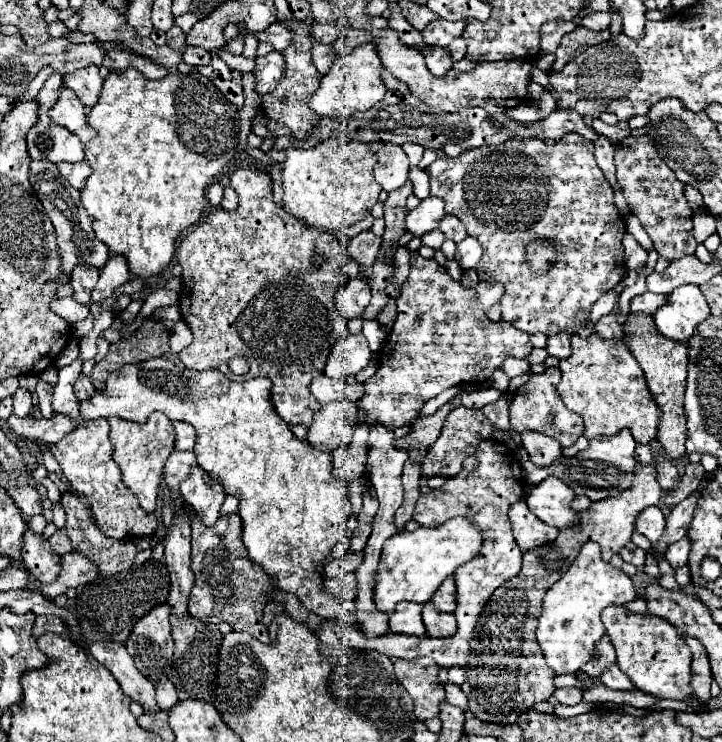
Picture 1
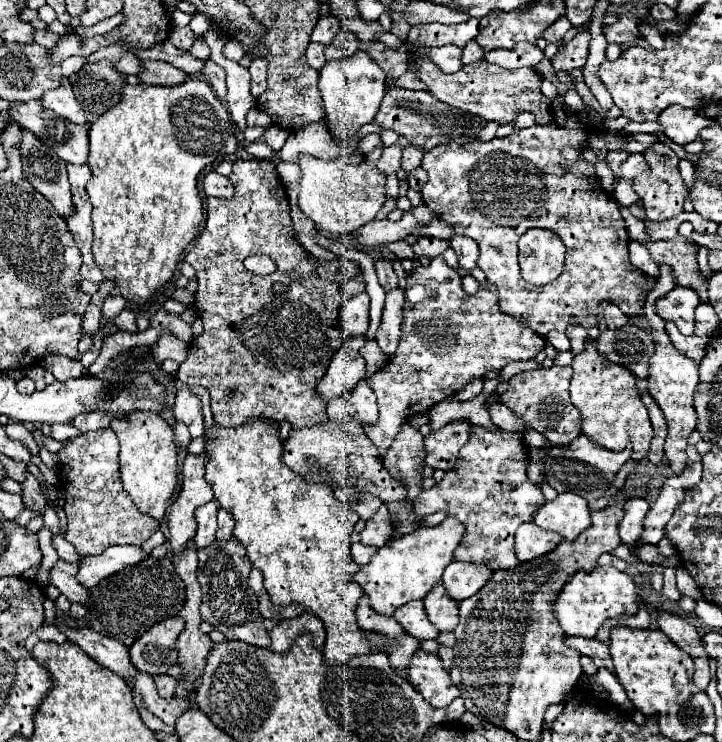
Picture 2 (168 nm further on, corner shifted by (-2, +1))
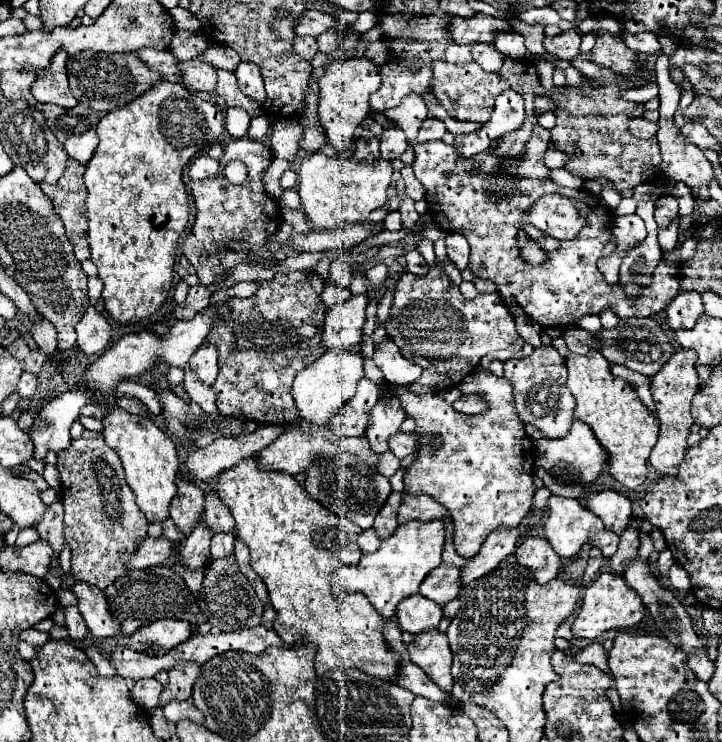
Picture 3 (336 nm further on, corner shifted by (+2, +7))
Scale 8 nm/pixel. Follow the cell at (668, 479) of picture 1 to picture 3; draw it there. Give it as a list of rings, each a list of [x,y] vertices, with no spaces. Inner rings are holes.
[[[612,364],[610,370],[612,370],[614,376],[626,380],[626,382],[636,390],[636,394],[638,394],[640,400],[648,406],[648,410],[652,410],[652,412],[656,410],[656,408],[654,408],[654,400],[652,400],[652,396],[650,396],[650,380],[648,380],[644,374],[634,372],[634,370],[628,370],[628,368],[624,368],[624,366],[616,366],[616,364]]]

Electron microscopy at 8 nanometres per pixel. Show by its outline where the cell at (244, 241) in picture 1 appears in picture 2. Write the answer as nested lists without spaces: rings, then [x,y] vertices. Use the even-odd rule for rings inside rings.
[[[238,160],[234,162],[228,178],[234,184],[236,196],[230,200],[208,198],[204,232],[184,256],[184,260],[196,270],[198,290],[194,294],[194,308],[196,316],[204,322],[204,332],[190,342],[188,358],[180,364],[176,376],[184,384],[200,384],[208,388],[212,398],[212,414],[218,424],[240,426],[254,416],[262,416],[276,422],[286,420],[298,430],[316,426],[326,420],[326,404],[320,400],[316,386],[324,378],[332,356],[346,340],[344,328],[340,328],[338,322],[338,310],[344,302],[340,284],[318,276],[316,258],[308,254],[292,226],[288,196],[272,162]],[[248,256],[270,256],[278,270],[268,276],[254,274],[242,264]],[[288,270],[296,270],[300,280],[292,282],[286,276]],[[274,284],[286,284],[288,292],[284,296],[274,294]]]

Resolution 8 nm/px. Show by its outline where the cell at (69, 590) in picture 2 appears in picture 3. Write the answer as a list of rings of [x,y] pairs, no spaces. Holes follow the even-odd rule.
[[[76,582],[72,586],[72,592],[78,596],[78,608],[82,618],[88,624],[88,630],[96,638],[108,638],[120,634],[120,622],[112,618],[108,612],[108,602],[104,598],[104,592],[92,584]]]

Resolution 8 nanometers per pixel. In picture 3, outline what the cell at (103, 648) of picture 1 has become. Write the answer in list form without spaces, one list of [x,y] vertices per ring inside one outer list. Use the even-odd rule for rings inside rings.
[[[190,700],[188,702],[170,702],[162,710],[164,710],[164,716],[174,724],[180,720],[192,720],[196,724],[204,724],[204,714],[196,706],[192,706]]]

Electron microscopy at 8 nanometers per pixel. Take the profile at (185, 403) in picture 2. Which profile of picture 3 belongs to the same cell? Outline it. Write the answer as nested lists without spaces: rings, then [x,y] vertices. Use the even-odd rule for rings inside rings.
[[[202,344],[190,358],[190,368],[204,384],[214,384],[218,376],[218,350],[212,344]]]

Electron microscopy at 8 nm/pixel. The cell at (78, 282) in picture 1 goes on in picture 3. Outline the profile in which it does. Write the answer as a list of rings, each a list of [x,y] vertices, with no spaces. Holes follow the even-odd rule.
[[[68,160],[66,170],[62,178],[56,184],[40,184],[42,192],[52,200],[52,206],[56,214],[62,218],[66,226],[66,236],[74,246],[74,254],[78,262],[84,262],[90,258],[90,250],[86,244],[86,232],[88,232],[88,220],[86,220],[86,184],[84,184],[84,170],[86,166]]]

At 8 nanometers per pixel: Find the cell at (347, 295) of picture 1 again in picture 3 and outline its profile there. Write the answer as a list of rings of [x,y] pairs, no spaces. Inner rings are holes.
[[[350,296],[340,306],[328,310],[322,328],[322,346],[326,350],[350,350],[362,342],[364,310],[368,306],[368,296]]]

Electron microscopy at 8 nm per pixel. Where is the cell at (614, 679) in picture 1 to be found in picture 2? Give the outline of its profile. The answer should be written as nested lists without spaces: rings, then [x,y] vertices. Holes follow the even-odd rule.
[[[568,637],[564,638],[565,644],[576,648],[580,654],[586,654],[590,656],[597,667],[608,668],[610,672],[614,672],[612,668],[612,658],[610,658],[610,650],[606,644],[594,640],[594,638],[584,637]]]

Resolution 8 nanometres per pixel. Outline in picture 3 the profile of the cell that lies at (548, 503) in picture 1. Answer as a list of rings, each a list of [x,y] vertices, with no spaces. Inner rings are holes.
[[[552,496],[548,500],[548,512],[546,512],[546,518],[544,518],[544,532],[546,532],[546,540],[552,544],[552,548],[564,558],[572,558],[574,554],[578,554],[584,544],[592,544],[592,546],[600,548],[602,556],[610,558],[616,552],[616,546],[618,546],[618,536],[612,534],[610,530],[606,530],[604,524],[600,522],[600,518],[596,518],[592,512],[588,512],[574,498]]]

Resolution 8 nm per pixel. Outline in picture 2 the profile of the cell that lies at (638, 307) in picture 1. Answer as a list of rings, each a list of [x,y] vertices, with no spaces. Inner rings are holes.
[[[676,286],[666,296],[656,300],[654,310],[664,320],[674,320],[676,326],[684,334],[692,334],[694,332],[694,310],[698,304],[700,304],[700,298],[696,290]]]

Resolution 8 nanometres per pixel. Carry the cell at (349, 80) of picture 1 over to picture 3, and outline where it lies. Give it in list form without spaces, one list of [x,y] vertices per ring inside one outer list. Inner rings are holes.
[[[352,58],[346,62],[332,62],[324,76],[320,78],[320,100],[318,116],[326,130],[330,144],[338,150],[340,158],[350,158],[354,154],[354,130],[368,116],[368,98],[380,88],[380,74],[374,62],[366,58]]]

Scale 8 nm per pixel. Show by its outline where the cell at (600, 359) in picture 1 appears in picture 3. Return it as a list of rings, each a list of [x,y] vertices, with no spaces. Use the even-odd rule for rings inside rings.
[[[590,350],[586,356],[570,354],[566,358],[566,366],[568,366],[566,384],[576,400],[574,416],[586,422],[596,434],[596,440],[606,448],[608,474],[614,480],[622,482],[626,488],[636,490],[646,480],[648,456],[658,438],[656,414],[652,414],[642,404],[638,394],[624,380],[612,376],[610,364],[600,352]]]

